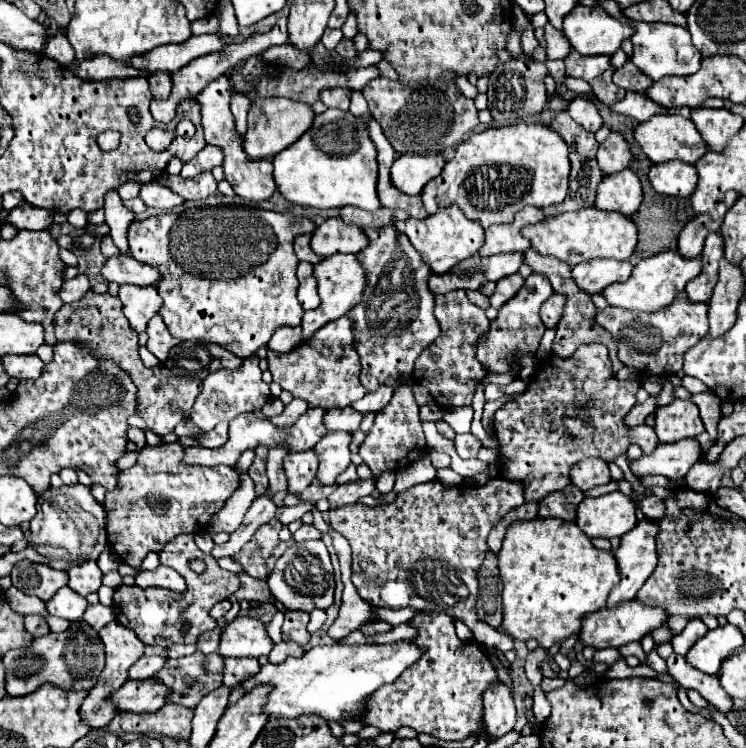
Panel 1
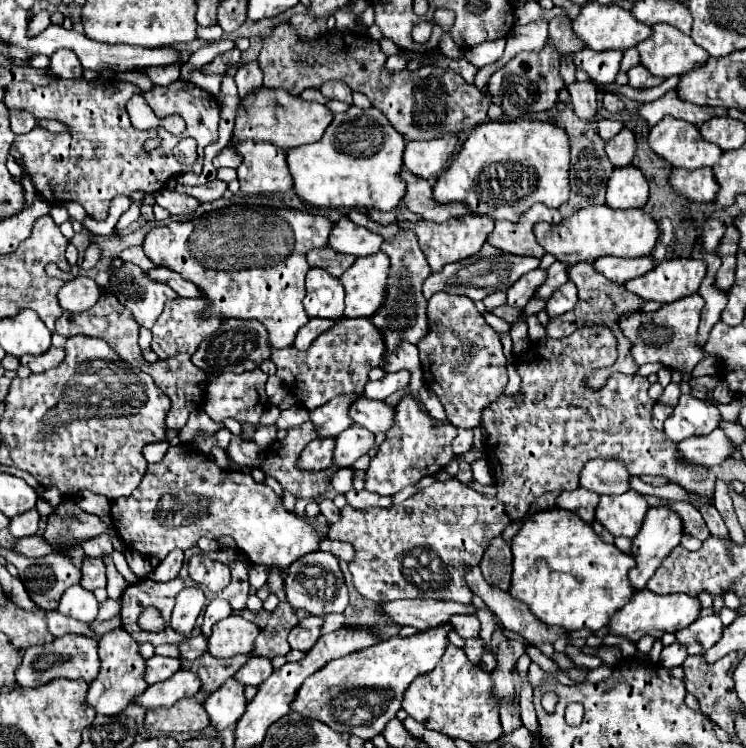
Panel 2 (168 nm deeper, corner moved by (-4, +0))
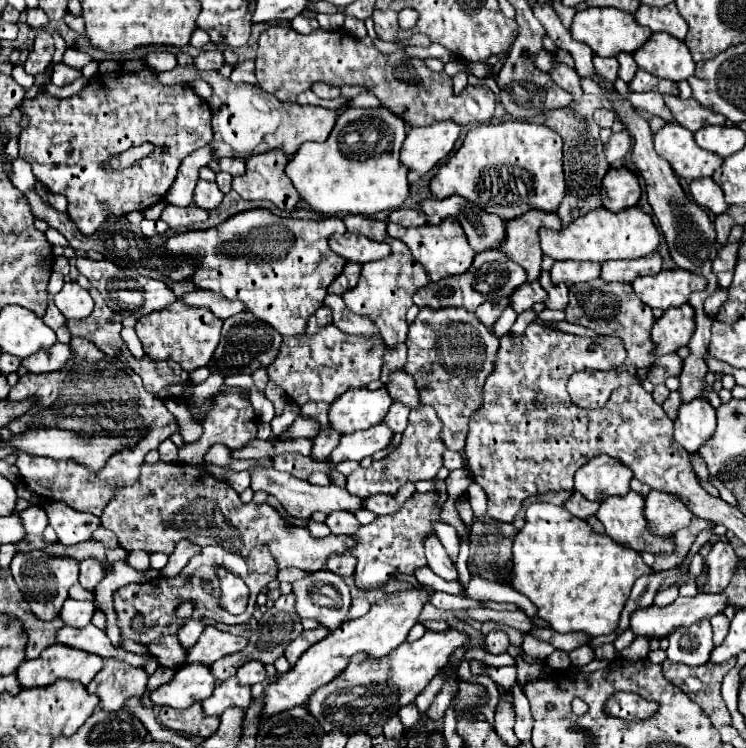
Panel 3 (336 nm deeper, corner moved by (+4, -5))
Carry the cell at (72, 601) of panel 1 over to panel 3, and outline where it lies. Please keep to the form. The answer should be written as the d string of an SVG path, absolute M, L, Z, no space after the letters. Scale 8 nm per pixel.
M71 598L65 600L63 610L61 610L61 618L65 620L65 624L77 626L77 628L87 626L91 622L93 614L95 614L93 602L77 602L77 600L71 600Z

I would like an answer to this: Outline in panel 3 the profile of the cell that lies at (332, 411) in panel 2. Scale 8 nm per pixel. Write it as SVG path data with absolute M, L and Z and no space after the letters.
M355 388L351 392L345 392L341 400L331 404L329 422L333 424L333 428L341 428L343 434L367 430L385 420L391 404L393 398L389 396L389 392L385 392L385 388Z

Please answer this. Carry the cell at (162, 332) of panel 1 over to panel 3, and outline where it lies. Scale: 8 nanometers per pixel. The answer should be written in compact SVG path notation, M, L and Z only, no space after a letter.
M175 300L159 312L151 312L137 320L135 332L143 344L143 350L153 360L173 360L185 372L193 372L201 366L209 366L215 348L221 340L223 320L217 318L209 308L189 306L183 300Z

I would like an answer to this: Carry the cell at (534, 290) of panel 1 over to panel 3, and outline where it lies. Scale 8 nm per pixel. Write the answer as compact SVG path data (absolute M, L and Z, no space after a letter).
M555 262L551 268L553 282L567 282L569 286L579 282L589 282L599 278L601 264L589 264L589 262Z

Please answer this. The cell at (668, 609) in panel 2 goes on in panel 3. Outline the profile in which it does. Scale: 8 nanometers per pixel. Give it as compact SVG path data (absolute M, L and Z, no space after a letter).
M697 594L693 598L677 598L673 604L665 608L649 606L639 608L631 616L631 630L635 636L649 638L665 638L669 632L677 628L693 626L701 620L709 620L717 614L723 614L729 606L729 598L725 594Z

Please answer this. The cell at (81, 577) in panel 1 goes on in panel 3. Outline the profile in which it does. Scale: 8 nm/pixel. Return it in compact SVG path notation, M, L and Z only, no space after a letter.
M95 558L79 562L79 568L81 568L79 582L83 584L85 590L93 590L101 582L101 578L105 576L105 566Z

